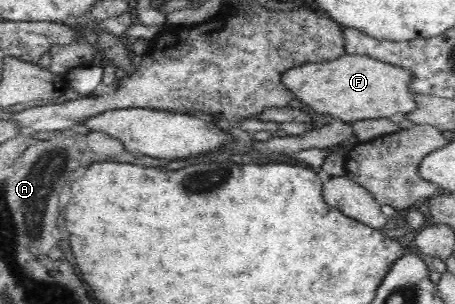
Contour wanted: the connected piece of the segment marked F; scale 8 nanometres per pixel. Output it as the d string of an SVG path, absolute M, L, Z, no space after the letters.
M344 53L340 58L326 62L300 64L284 70L280 74L280 81L286 89L292 91L292 96L310 107L318 114L332 114L335 120L353 123L357 120L388 118L396 112L406 114L416 108L413 95L408 89L408 82L412 80L408 69L389 65L364 55L349 55Z

